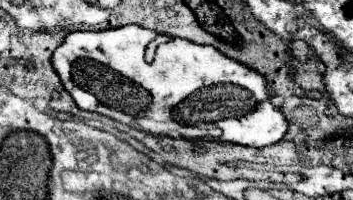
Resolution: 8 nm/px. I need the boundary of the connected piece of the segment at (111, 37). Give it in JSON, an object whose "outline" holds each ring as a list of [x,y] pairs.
{"outline":[[[124,25],[106,31],[74,31],[70,33],[64,43],[54,51],[52,65],[62,79],[64,89],[72,95],[76,105],[84,111],[94,111],[106,115],[114,121],[126,123],[138,129],[138,119],[150,121],[176,121],[180,125],[204,127],[208,133],[206,139],[220,139],[238,145],[250,147],[266,147],[278,143],[286,131],[288,121],[280,109],[276,109],[270,101],[268,81],[264,75],[254,71],[248,65],[242,65],[226,55],[222,55],[212,45],[198,45],[186,39],[172,39],[164,43],[156,51],[154,63],[146,63],[144,53],[146,45],[156,39],[156,33],[150,29],[142,29],[138,25]]]}

